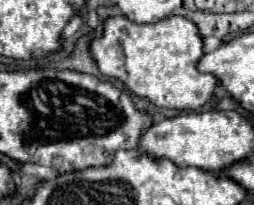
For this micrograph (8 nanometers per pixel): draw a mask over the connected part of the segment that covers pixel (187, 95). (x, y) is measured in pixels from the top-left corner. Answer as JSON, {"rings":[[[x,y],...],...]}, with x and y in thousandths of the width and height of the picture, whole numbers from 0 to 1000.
{"rings":[[[437,78],[406,117],[406,176],[358,195],[350,244],[398,371],[461,380],[508,449],[547,478],[579,478],[634,527],[776,537],[831,488],[831,449],[854,420],[854,390],[831,361],[783,361],[776,341],[776,293],[799,273],[799,195],[776,166],[776,127],[720,78],[665,78],[610,117],[531,117],[492,78]]]}

